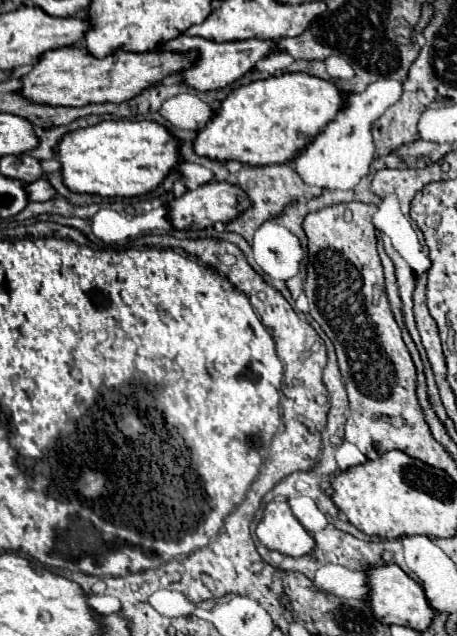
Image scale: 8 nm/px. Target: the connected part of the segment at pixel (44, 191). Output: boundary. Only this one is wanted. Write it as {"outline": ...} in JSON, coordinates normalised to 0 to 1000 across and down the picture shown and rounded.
{"outline":[[[88,280],[88,283],[70,286],[70,289],[61,289],[61,311],[66,314],[101,318],[101,314],[114,314],[123,308],[127,308],[127,302],[118,299],[118,292],[101,280]]]}

